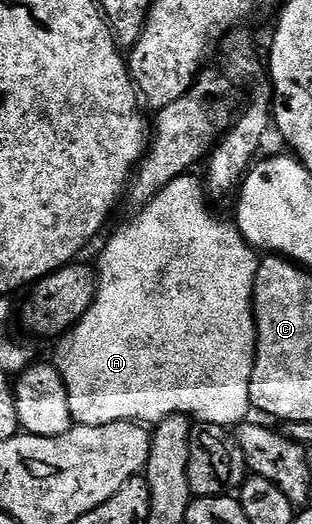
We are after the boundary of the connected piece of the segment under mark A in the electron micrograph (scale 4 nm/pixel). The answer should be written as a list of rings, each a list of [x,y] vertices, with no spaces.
[[[184,175],[173,179],[157,196],[142,206],[143,209],[128,225],[123,225],[107,241],[103,254],[97,260],[99,290],[95,301],[85,311],[79,322],[72,325],[66,333],[58,338],[59,350],[54,360],[59,374],[67,388],[72,414],[83,419],[86,413],[99,413],[118,401],[127,401],[131,409],[139,412],[138,420],[143,423],[158,423],[170,413],[199,413],[198,420],[208,425],[238,426],[248,418],[249,413],[249,375],[255,366],[255,276],[259,270],[260,258],[256,250],[239,232],[238,224],[218,221],[207,210],[208,198],[205,196],[205,185],[195,175]]]

